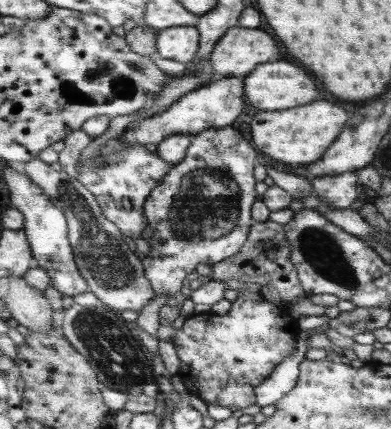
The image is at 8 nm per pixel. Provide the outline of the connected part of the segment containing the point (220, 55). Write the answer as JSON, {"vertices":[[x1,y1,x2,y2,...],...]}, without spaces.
{"vertices":[[232,28,214,50,212,59,218,73,226,77,248,77,262,63,280,61,282,47,262,29]]}

